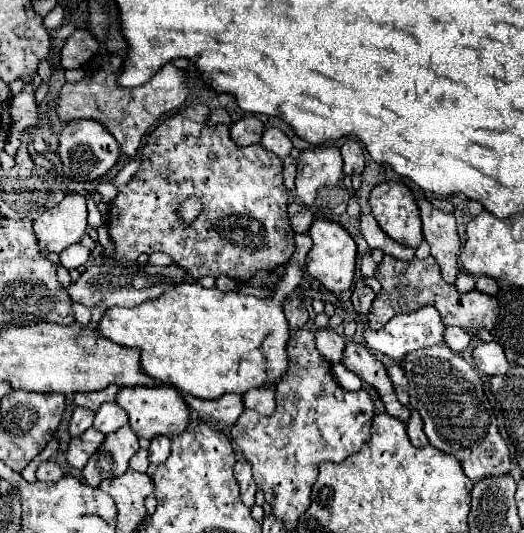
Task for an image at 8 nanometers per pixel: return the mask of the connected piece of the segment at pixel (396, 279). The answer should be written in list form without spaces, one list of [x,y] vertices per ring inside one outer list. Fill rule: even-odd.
[[[385,256],[383,262],[375,268],[375,280],[381,284],[381,290],[377,292],[373,306],[367,314],[367,324],[373,330],[383,328],[393,316],[397,316],[401,312],[415,312],[421,306],[435,306],[437,312],[441,314],[441,322],[445,326],[459,326],[459,328],[467,330],[469,334],[475,334],[479,328],[491,330],[499,316],[499,306],[493,296],[483,294],[479,290],[461,294],[461,292],[457,292],[455,286],[447,286],[441,280],[435,258],[431,258],[431,256],[427,260],[413,258],[409,262],[401,262],[391,256]]]

